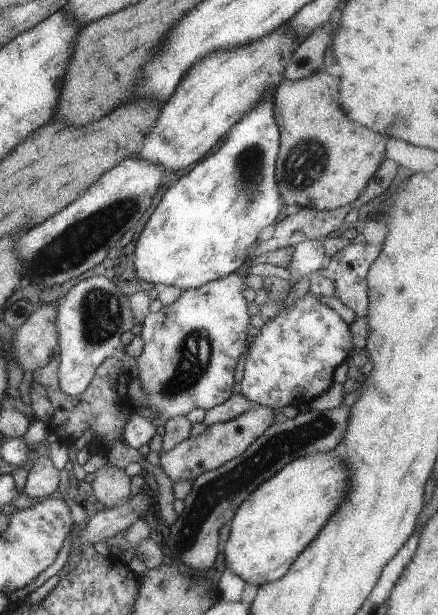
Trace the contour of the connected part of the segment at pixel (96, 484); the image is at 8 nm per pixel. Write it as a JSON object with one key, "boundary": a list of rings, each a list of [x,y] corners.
{"boundary":[[[108,462],[94,474],[95,479],[90,484],[93,486],[94,495],[99,504],[111,508],[130,496],[131,478],[125,470]]]}

